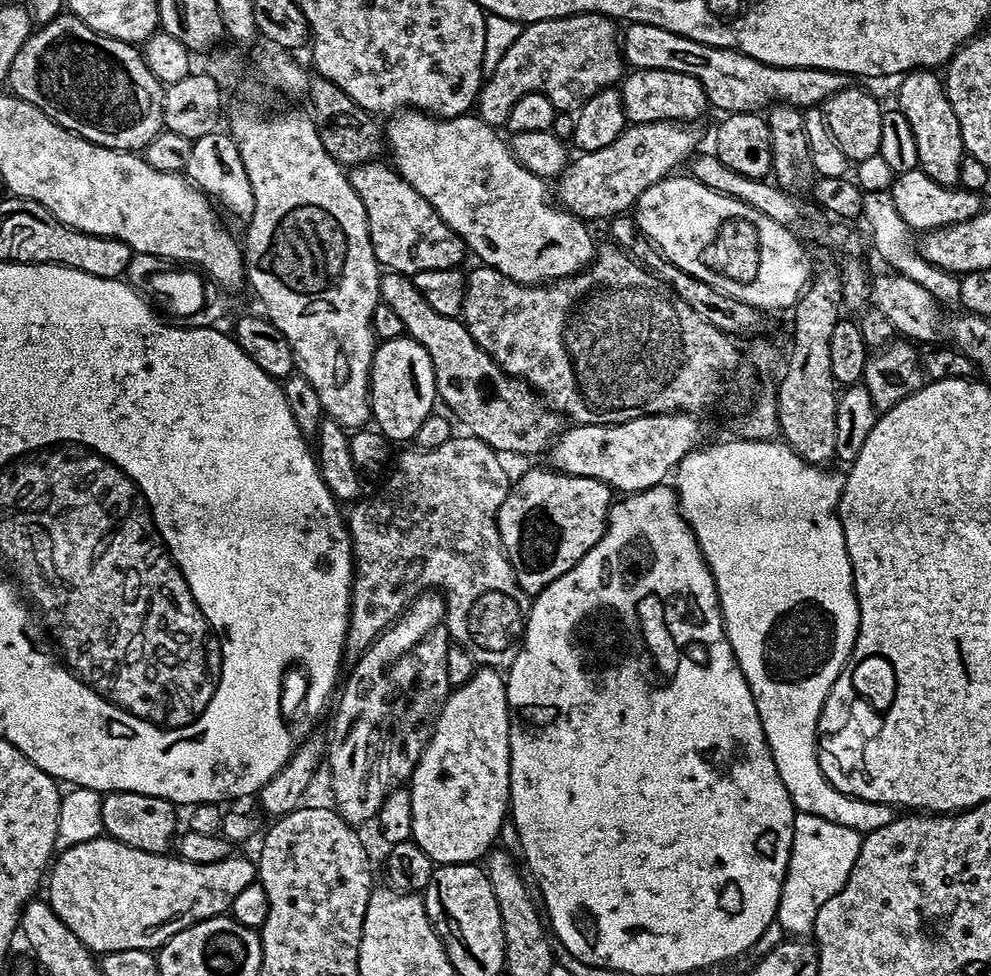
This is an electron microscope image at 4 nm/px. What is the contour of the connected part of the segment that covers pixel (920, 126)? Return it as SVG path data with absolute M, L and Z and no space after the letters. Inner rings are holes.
M917 70L904 73L899 81L900 93L897 94L898 111L910 122L910 131L918 145L918 166L934 182L947 188L959 185L960 167L965 158L962 142L962 126L950 106L944 81L932 70Z

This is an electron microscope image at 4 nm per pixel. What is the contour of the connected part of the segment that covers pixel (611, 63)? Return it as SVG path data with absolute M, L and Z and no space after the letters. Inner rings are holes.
M582 12L579 16L523 25L514 44L506 50L492 72L487 73L480 86L480 119L493 126L507 125L510 106L514 106L522 94L531 92L546 94L561 113L571 113L579 110L600 89L619 85L626 65L615 26L609 17L598 12Z

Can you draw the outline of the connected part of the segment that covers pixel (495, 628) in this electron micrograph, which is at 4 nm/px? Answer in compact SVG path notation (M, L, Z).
M471 434L453 435L442 446L404 452L395 457L388 481L369 500L357 499L346 516L352 535L352 601L348 611L348 629L343 659L357 664L361 654L373 644L385 628L392 627L417 600L431 588L444 591L443 623L455 643L471 654L477 665L507 670L518 658L520 643L532 608L529 593L518 586L514 570L502 546L498 530L498 510L508 497L510 476L501 457L486 442Z

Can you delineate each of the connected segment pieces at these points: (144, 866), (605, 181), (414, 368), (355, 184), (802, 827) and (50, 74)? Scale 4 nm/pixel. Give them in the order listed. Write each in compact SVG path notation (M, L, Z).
M101 834L90 842L78 842L78 846L63 849L53 859L46 876L46 899L54 914L58 914L58 918L78 934L80 941L93 954L143 948L156 950L192 924L211 916L225 915L234 898L238 898L238 893L253 884L257 876L257 865L243 860L239 854L228 856L222 862L195 864L180 859L176 854L134 850L134 846L126 846L107 834Z
M663 120L662 122L642 122L641 124L629 123L618 138L610 146L602 146L602 150L593 152L580 152L569 163L568 167L560 173L554 184L554 196L559 207L565 212L573 212L585 222L592 220L607 221L613 216L627 213L635 209L636 200L647 188L654 186L654 182L663 180L673 170L685 163L697 151L695 127L675 120Z
M406 334L377 343L376 351L372 353L370 395L372 420L381 435L392 442L411 441L418 426L433 415L435 408L432 407L438 404L430 354L426 354L426 350L422 350L422 346Z
M380 163L353 164L346 175L358 198L362 198L368 215L370 242L381 269L413 277L422 270L460 268L466 257L464 240L442 222L438 210L414 186L407 184L395 168Z
M797 811L794 820L794 838L791 842L791 856L787 873L784 875L782 894L776 911L777 925L787 935L807 937L816 921L818 910L845 885L850 870L858 858L863 837L861 833L839 826L818 815Z
M71 14L56 16L48 24L41 24L33 31L28 41L22 46L22 50L18 50L18 58L14 58L14 62L10 66L6 84L7 87L12 87L9 89L19 96L21 100L30 102L35 108L42 110L42 114L46 114L51 120L58 122L58 126L62 126L66 130L70 130L74 134L94 142L98 146L113 148L115 152L136 152L137 150L142 150L164 128L165 85L161 84L158 78L154 78L154 74L150 74L150 66L146 66L143 51L137 45L127 44L118 38L110 38L106 34L90 30L90 26L86 26L79 18Z

